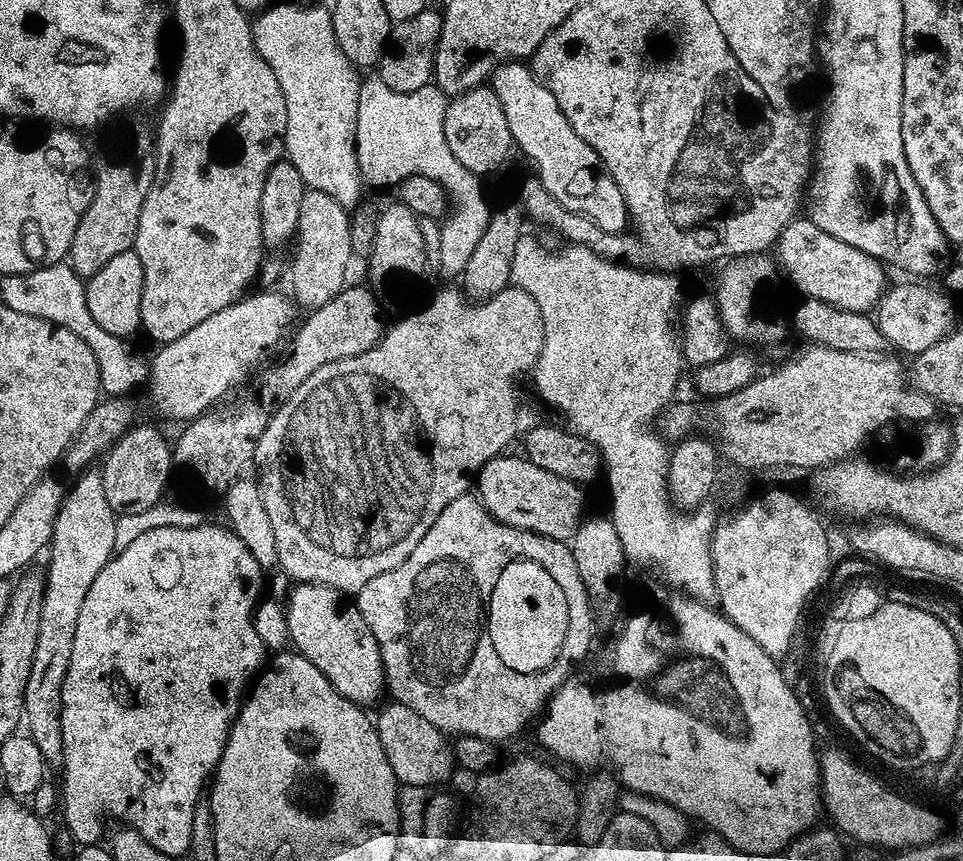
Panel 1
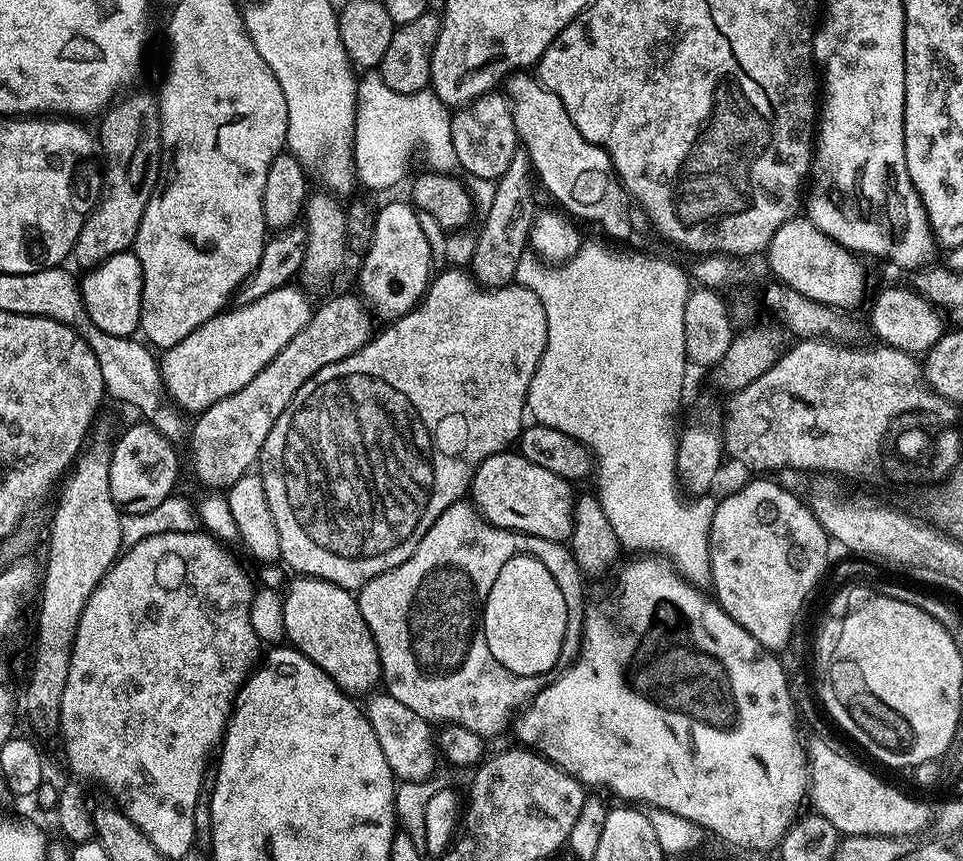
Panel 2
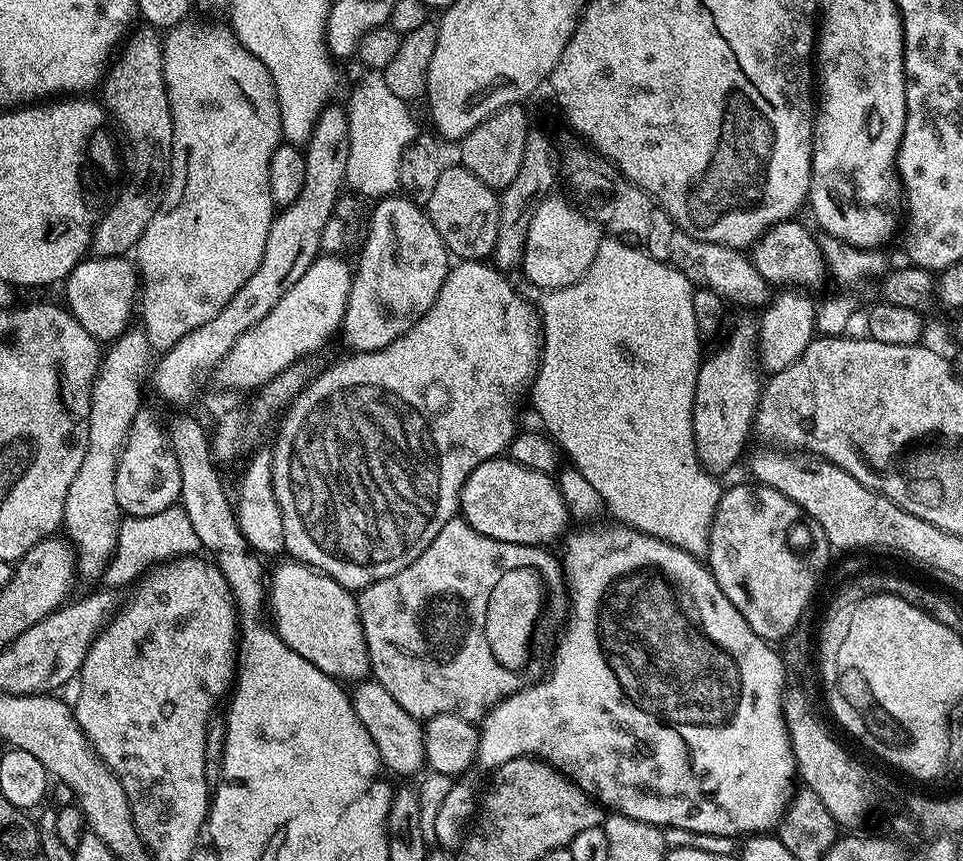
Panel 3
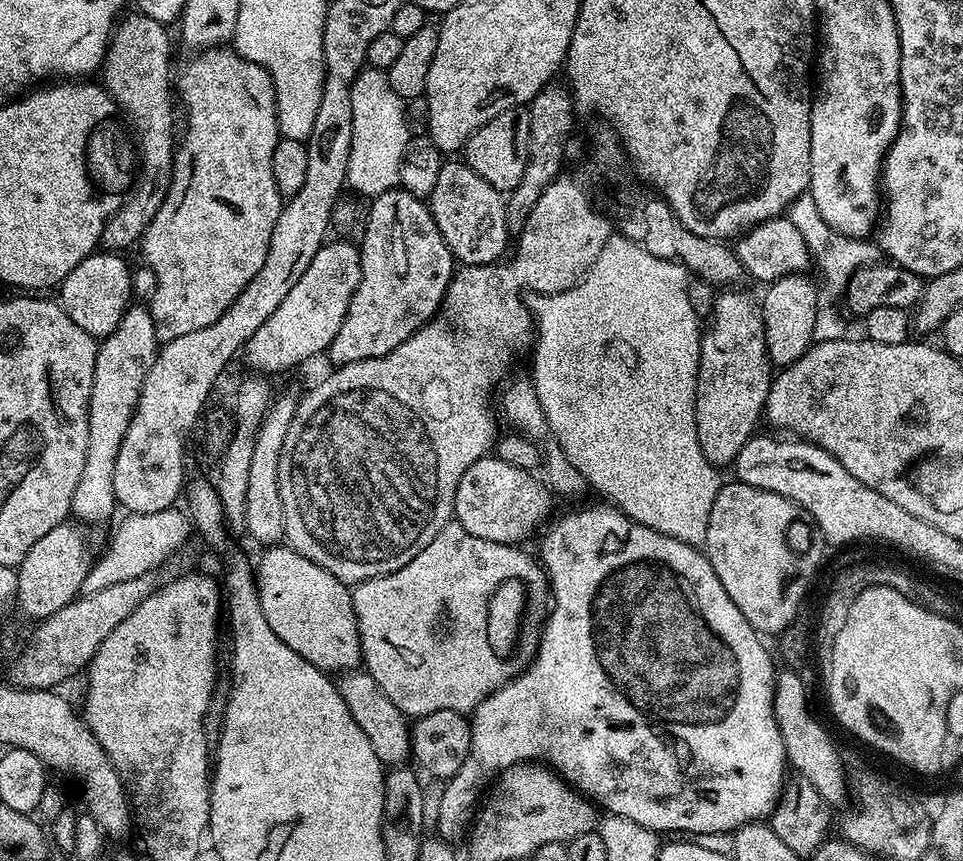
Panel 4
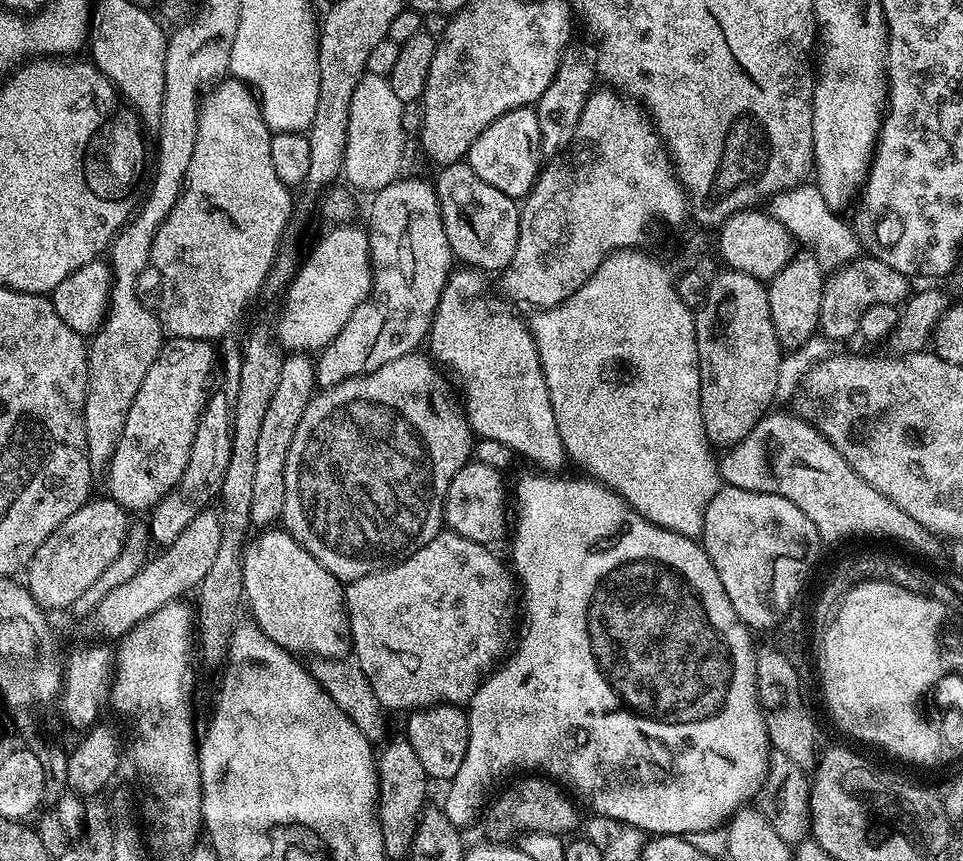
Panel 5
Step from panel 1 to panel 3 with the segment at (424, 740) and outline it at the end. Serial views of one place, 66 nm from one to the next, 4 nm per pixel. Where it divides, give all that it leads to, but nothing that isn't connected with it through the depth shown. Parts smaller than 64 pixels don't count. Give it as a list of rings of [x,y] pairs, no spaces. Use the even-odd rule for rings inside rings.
[[[369,678],[355,685],[356,692],[351,693],[352,705],[362,722],[366,726],[366,734],[374,738],[374,746],[378,746],[381,765],[400,776],[412,776],[421,767],[425,767],[424,758],[424,726],[417,717],[412,716],[374,678]]]

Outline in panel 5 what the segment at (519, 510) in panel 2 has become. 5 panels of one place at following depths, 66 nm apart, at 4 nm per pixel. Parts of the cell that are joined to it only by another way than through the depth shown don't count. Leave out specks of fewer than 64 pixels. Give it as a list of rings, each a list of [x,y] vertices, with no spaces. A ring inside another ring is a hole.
[[[470,460],[464,464],[462,470],[451,480],[447,490],[447,502],[444,503],[444,516],[447,527],[459,536],[469,538],[470,541],[479,544],[495,545],[496,540],[502,539],[507,530],[510,530],[510,518],[508,522],[508,508],[506,506],[506,486],[502,478],[503,473],[494,467],[477,460]]]

